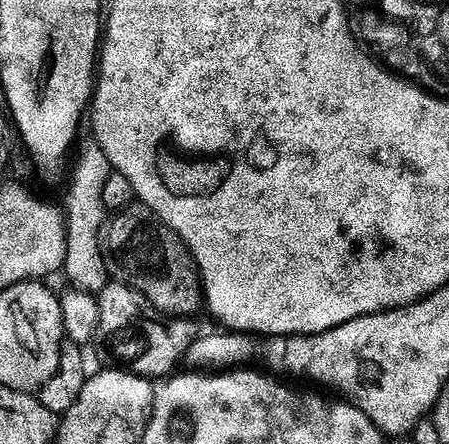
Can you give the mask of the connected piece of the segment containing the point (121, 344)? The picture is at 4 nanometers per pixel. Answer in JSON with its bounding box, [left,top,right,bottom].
[96,282,196,376]

